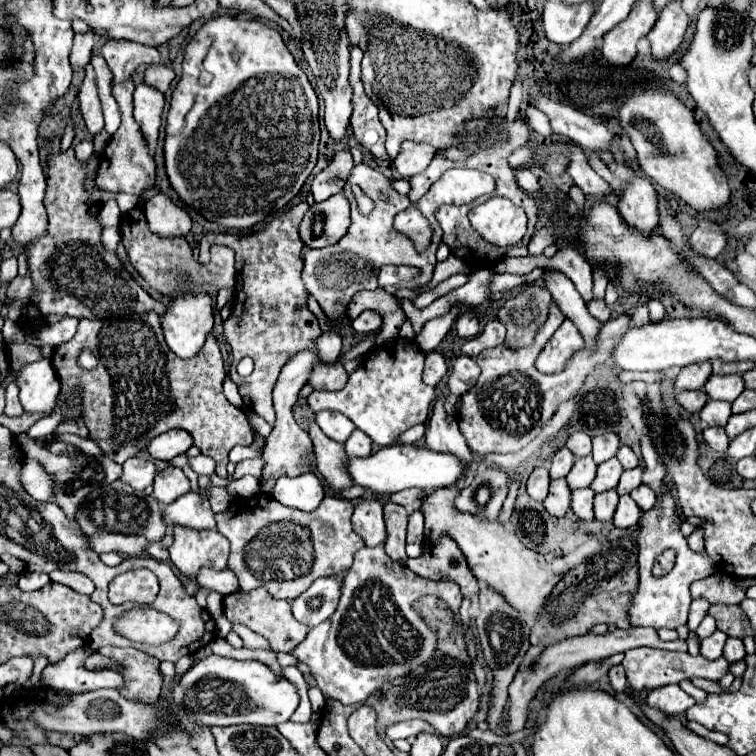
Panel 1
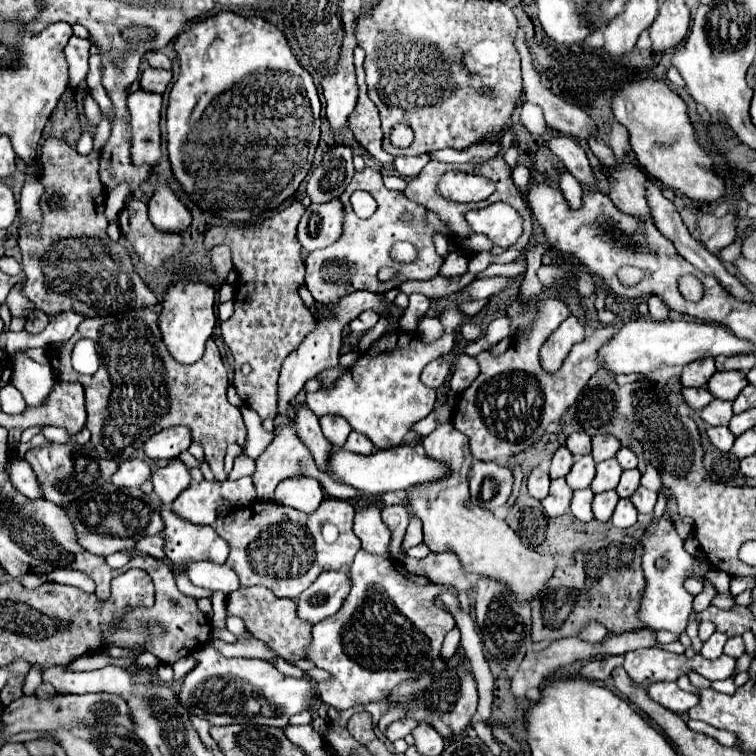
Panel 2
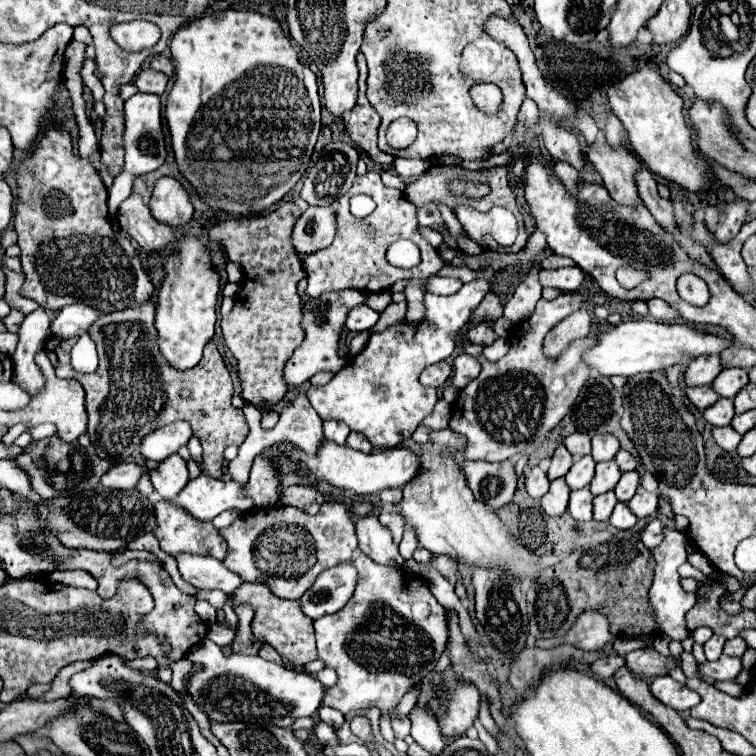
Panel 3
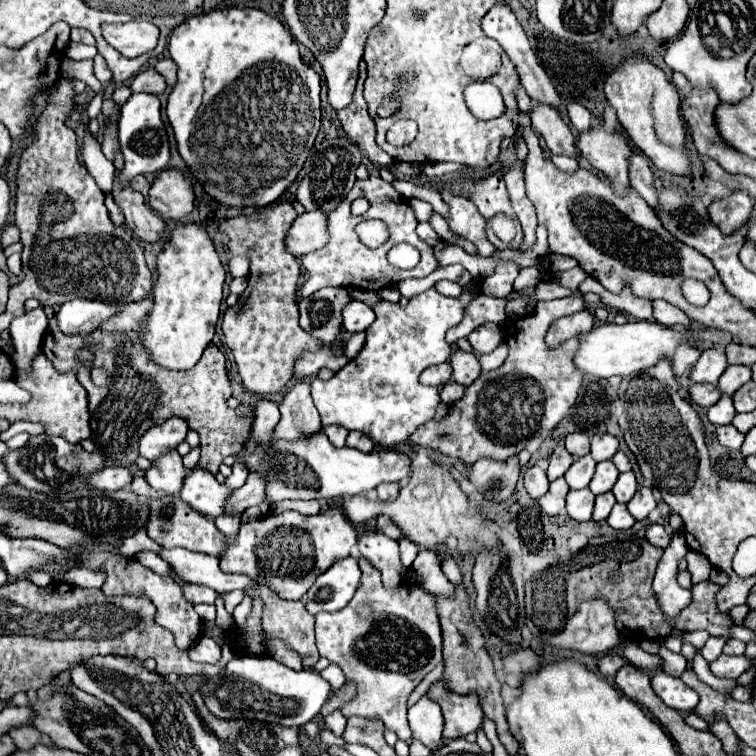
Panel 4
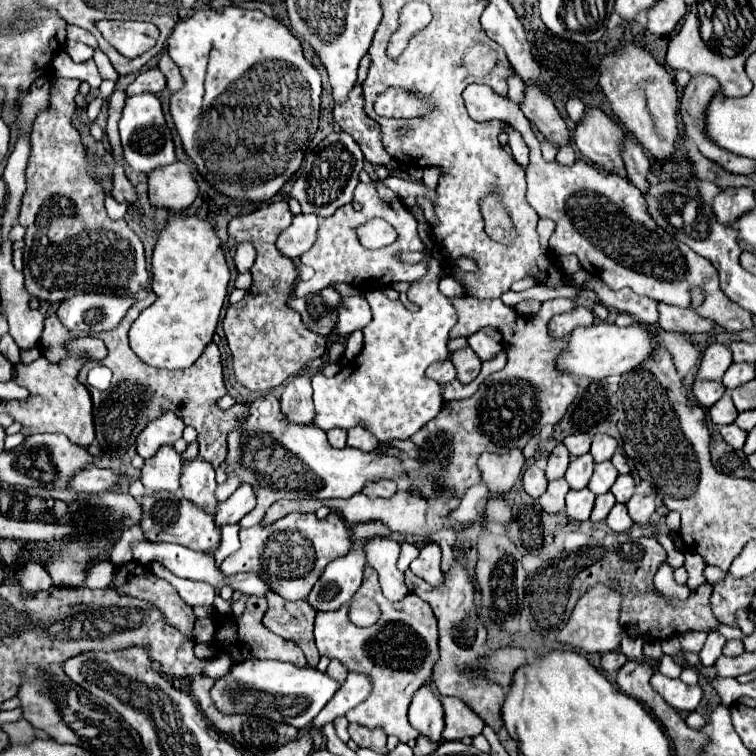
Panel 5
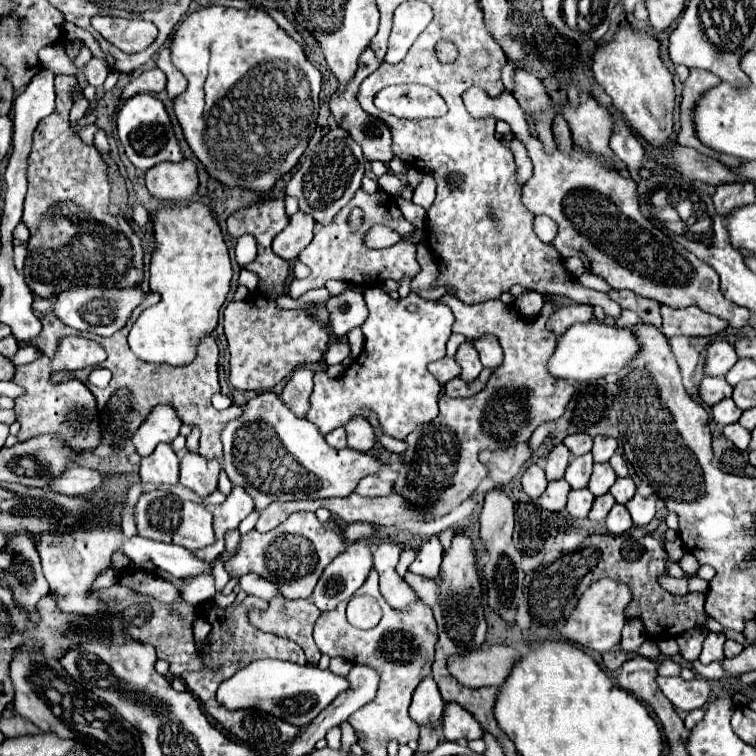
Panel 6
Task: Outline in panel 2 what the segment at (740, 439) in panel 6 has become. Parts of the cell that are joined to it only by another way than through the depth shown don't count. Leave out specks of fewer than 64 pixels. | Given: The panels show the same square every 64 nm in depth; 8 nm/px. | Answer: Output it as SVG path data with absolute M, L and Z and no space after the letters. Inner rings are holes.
M716 426L716 428L708 428L706 430L708 434L708 440L712 442L714 448L718 448L720 452L728 452L734 444L734 436L732 432L728 430L728 426Z

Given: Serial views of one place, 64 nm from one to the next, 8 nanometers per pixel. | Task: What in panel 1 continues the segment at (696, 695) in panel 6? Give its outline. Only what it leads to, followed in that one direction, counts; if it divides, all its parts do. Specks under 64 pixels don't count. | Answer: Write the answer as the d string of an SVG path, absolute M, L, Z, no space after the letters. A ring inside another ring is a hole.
M668 684L664 688L652 690L646 698L646 704L652 708L658 708L666 716L678 716L678 714L684 714L696 702L678 684Z

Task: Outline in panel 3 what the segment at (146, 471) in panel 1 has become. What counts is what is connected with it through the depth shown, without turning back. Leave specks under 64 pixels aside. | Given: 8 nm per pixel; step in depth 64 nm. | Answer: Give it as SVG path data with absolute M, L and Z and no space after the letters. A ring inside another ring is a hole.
M118 462L110 472L102 476L100 482L112 490L132 490L142 474L144 470L138 462Z

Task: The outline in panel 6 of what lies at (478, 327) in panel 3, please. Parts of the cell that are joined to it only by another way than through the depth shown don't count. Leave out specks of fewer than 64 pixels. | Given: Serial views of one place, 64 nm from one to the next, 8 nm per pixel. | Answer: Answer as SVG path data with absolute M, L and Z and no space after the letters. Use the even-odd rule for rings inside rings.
M482 336L480 340L474 340L472 342L474 348L478 350L480 354L480 360L484 366L490 366L490 368L498 368L504 360L504 354L502 354L502 348L500 348L500 342L496 340L496 336Z

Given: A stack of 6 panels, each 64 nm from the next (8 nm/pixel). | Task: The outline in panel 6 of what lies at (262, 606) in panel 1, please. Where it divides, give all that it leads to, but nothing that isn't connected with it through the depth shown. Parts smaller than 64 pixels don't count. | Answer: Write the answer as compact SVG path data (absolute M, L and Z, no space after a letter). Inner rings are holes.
M280 596L270 600L266 612L252 618L252 624L264 632L272 632L294 640L306 654L308 664L316 666L320 650L312 638L312 628L320 610L310 600L288 600L288 606L280 604Z

